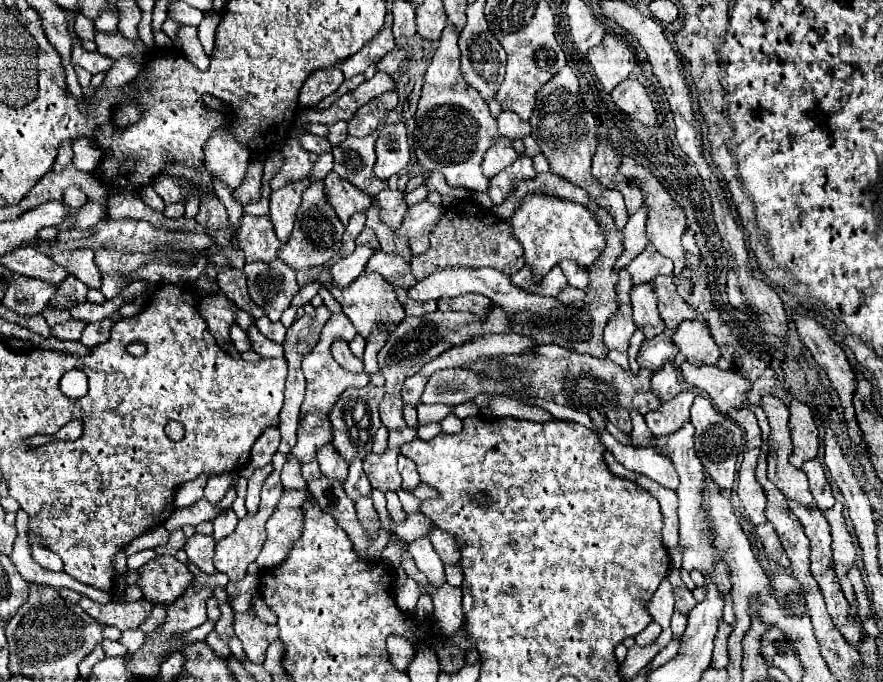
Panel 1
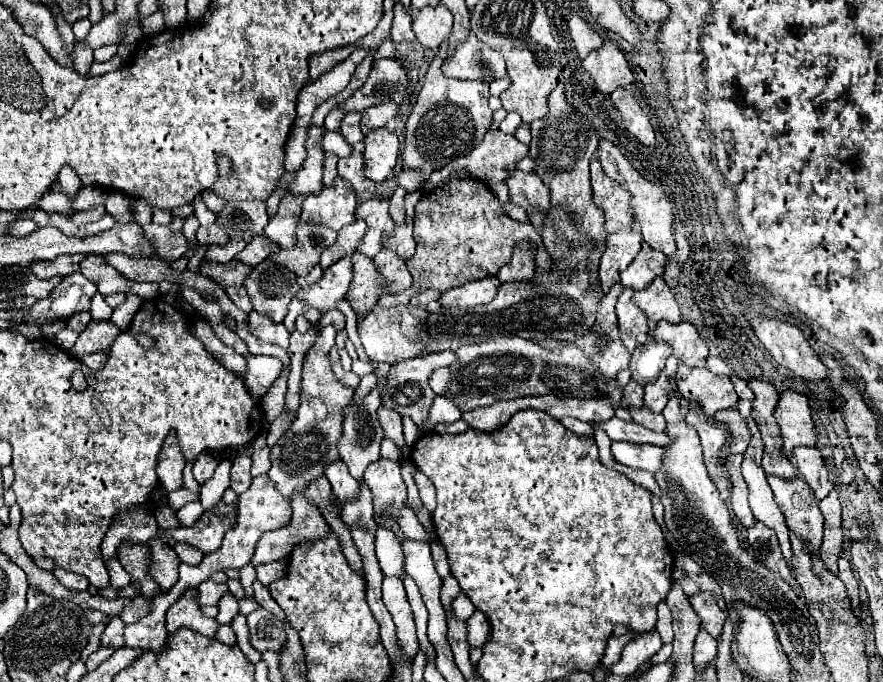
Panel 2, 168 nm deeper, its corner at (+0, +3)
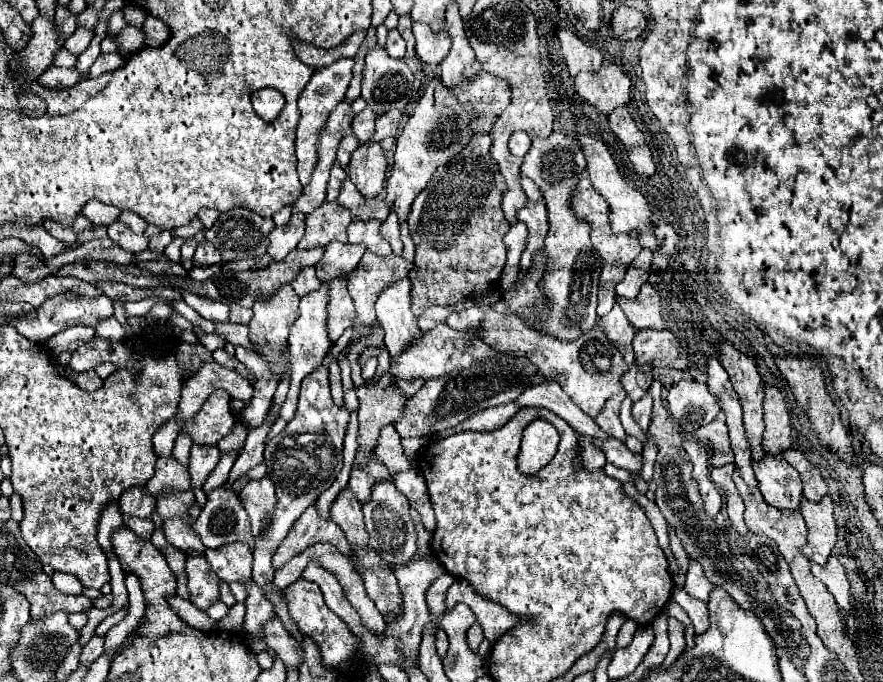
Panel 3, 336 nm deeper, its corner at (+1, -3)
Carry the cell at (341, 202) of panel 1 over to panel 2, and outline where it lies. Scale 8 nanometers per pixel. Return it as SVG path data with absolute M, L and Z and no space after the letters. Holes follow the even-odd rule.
M337 177L331 187L323 187L321 193L309 195L303 201L301 219L307 223L321 223L335 231L343 225L355 221L357 199L351 183L343 177Z

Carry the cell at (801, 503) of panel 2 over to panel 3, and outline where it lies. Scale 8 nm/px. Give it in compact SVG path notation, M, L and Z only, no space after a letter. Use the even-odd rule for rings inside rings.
M766 455L760 461L752 461L752 467L766 503L778 509L800 509L802 481L792 465L774 455Z

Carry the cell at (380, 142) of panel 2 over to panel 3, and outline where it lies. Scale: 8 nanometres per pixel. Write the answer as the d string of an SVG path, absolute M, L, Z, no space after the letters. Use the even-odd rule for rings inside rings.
M378 143L360 145L348 163L348 179L358 187L358 191L372 199L380 195L386 181L388 161Z

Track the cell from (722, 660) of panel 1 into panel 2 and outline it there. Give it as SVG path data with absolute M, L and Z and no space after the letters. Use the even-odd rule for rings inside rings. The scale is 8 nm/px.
M711 591L697 593L697 595L689 597L689 601L691 601L695 613L701 617L701 627L703 627L705 631L709 631L715 639L719 639L727 615L719 609L717 599L713 597L713 593L711 593Z

